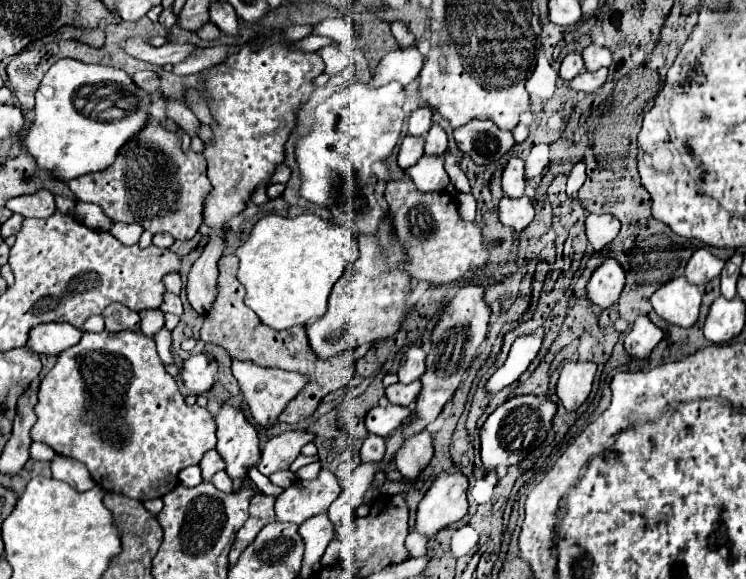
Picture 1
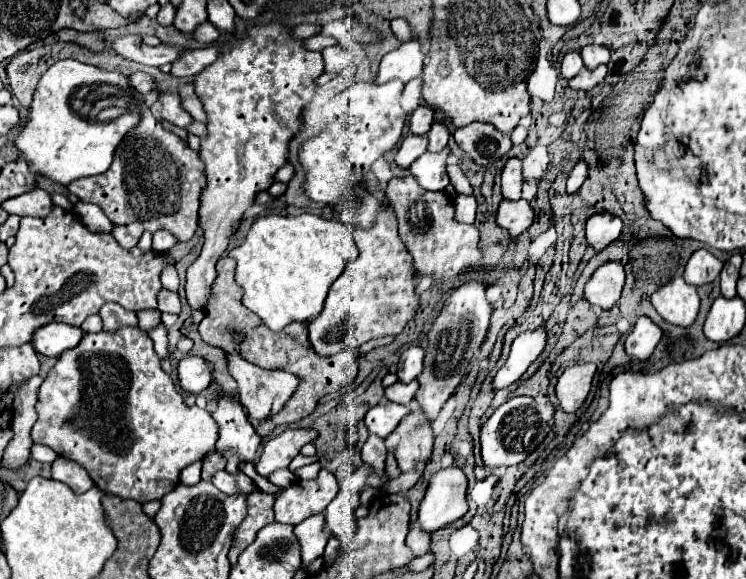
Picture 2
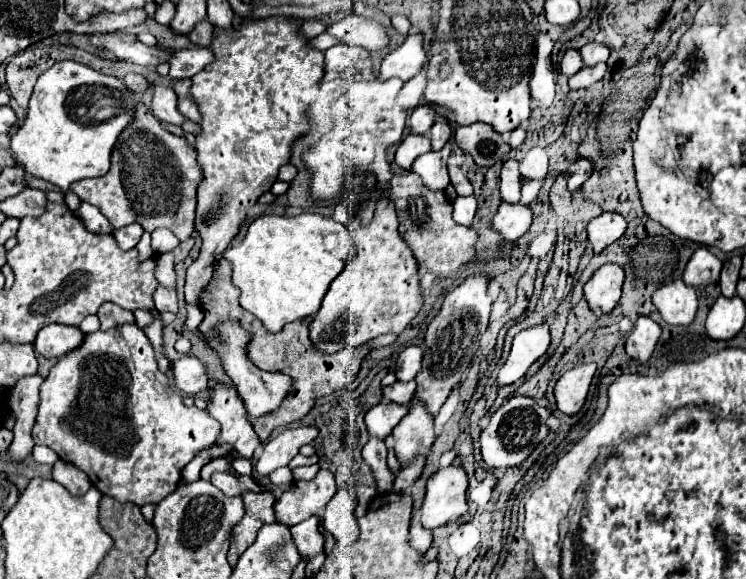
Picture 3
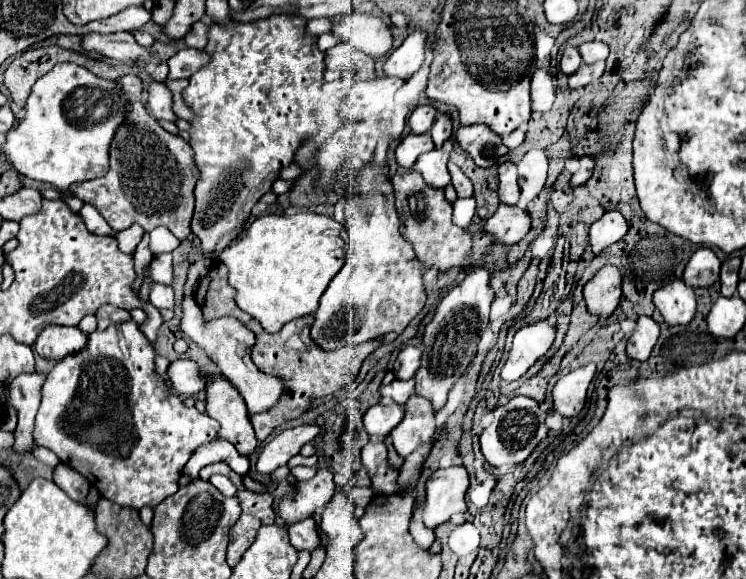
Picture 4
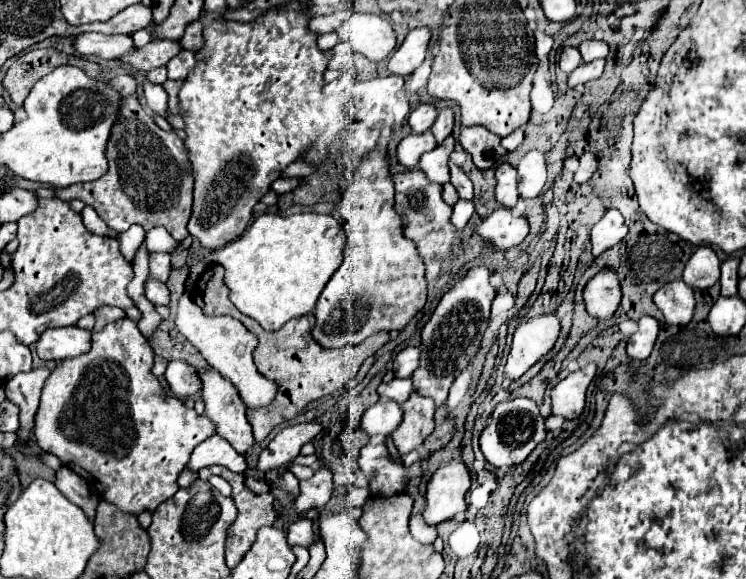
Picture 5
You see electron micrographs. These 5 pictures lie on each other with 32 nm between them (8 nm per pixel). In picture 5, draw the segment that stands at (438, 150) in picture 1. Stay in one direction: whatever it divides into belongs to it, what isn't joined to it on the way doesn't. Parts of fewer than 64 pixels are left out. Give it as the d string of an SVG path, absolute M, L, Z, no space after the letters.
M450 108L440 110L436 122L432 124L432 134L438 144L442 144L444 138L452 134L452 126L454 126L454 110L450 110Z

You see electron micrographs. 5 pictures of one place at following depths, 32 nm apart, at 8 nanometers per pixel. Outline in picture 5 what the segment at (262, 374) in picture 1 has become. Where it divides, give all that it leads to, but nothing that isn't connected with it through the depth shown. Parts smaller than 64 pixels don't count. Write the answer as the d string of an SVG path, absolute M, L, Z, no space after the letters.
M182 294L178 300L174 326L204 356L204 360L216 372L220 372L224 378L228 378L238 388L240 398L244 400L246 406L260 408L260 406L268 406L274 400L276 390L278 390L276 384L272 380L264 378L252 362L252 352L254 352L258 340L238 320L234 320L232 316L206 316L202 312L202 308L188 294Z

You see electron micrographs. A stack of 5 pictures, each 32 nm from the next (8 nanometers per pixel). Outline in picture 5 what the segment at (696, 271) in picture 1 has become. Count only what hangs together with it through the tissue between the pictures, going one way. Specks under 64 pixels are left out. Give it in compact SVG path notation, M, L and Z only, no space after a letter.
M700 246L684 268L684 282L690 288L706 290L720 278L720 260L710 246Z

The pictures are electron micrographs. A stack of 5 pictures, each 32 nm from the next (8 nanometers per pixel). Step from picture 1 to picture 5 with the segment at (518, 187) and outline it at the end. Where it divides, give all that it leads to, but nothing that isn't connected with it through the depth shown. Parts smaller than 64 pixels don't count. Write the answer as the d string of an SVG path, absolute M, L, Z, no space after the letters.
M500 164L496 168L496 202L504 208L514 208L518 202L518 176L510 164Z

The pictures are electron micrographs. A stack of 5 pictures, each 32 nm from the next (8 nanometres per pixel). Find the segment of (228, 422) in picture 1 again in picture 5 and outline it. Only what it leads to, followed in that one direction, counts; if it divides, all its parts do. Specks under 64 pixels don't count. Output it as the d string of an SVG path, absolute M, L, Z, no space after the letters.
M196 370L202 380L202 402L206 416L216 424L216 432L230 442L230 446L244 454L252 448L252 428L246 420L246 404L236 388L214 370Z

